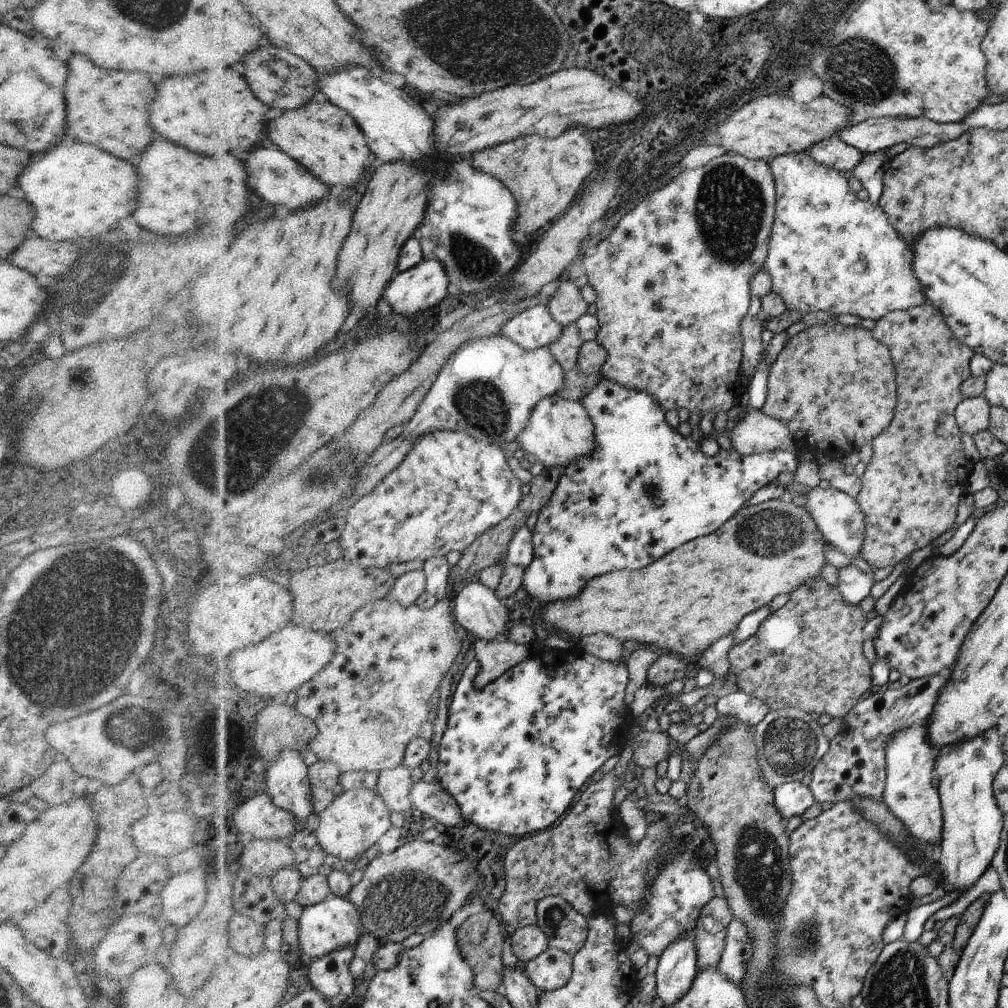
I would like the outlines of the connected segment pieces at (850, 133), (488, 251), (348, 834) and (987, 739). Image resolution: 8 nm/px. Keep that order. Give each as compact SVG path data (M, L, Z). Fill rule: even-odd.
M878 117L862 121L857 125L850 125L841 130L838 136L847 144L856 147L861 153L876 153L889 149L894 144L906 142L909 146L929 149L942 143L956 140L970 130L963 121L955 123L939 123L929 118L900 118L900 117Z
M468 159L451 163L441 160L441 165L437 166L437 170L435 181L431 184L430 205L428 205L426 220L415 232L415 237L423 244L425 258L444 263L451 273L451 282L457 284L464 292L478 294L478 292L500 289L504 284L502 280L506 282L504 276L510 276L508 272L520 260L518 246L510 236L514 220L518 216L514 196L500 179L479 171Z
M377 789L346 790L319 815L319 818L321 823L315 835L321 846L342 860L356 860L358 856L366 854L394 828L391 808Z
M996 728L988 729L983 735L962 741L946 749L938 750L934 775L940 780L939 795L943 805L944 830L938 846L936 864L942 886L946 892L967 892L998 852L1002 840L1004 814L994 800L992 780L1006 761L1003 754L1003 738Z

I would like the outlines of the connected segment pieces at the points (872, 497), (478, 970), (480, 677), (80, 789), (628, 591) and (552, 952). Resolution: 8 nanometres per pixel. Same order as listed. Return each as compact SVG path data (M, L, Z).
M929 302L909 308L908 310L897 310L885 314L876 321L876 326L874 326L872 332L880 342L883 342L889 348L891 357L894 359L895 381L898 383L898 404L895 406L894 420L891 422L891 425L887 429L884 429L884 432L880 433L873 442L872 458L861 477L861 489L856 500L861 506L866 524L866 538L859 556L866 560L868 564L874 566L874 568L884 568L885 566L895 566L905 560L914 551L927 547L949 528L955 529L956 510L958 510L960 499L966 494L966 484L968 484L970 468L973 468L972 462L965 455L961 439L962 431L960 430L955 410L964 400L962 384L972 376L970 361L974 356L974 351L967 343L963 343L959 338L956 338L954 331L947 325L944 315Z
M482 911L471 915L459 927L460 950L475 972L474 984L480 992L501 991L503 970L505 969L505 966L502 966L502 942L504 942L504 937L498 920L490 912Z
M506 639L473 641L475 658L480 663L480 672L475 678L475 687L482 688L507 670L520 664L531 655L531 648Z
M57 757L52 766L37 778L31 792L48 805L59 805L81 797L86 790L86 778L78 776L68 759Z
M770 499L740 509L716 534L696 538L680 546L680 550L672 550L672 554L656 560L652 566L642 570L616 569L593 578L575 599L544 605L543 619L560 632L576 638L606 633L622 642L636 640L660 653L701 656L717 640L736 633L738 622L748 612L769 605L778 594L791 594L820 576L827 563L826 552L831 547L806 507Z
M548 948L525 964L526 976L540 992L555 991L568 984L573 955L562 949Z

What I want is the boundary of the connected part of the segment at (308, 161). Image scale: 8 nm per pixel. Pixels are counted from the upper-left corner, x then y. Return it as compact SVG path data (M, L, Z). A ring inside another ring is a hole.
M316 99L300 110L287 111L284 116L269 122L268 128L271 144L276 144L285 150L324 182L330 182L330 186L340 186L340 184L348 188L358 186L358 182L368 174L368 168L372 166L372 148L368 144L368 137L363 127L349 110L327 99Z

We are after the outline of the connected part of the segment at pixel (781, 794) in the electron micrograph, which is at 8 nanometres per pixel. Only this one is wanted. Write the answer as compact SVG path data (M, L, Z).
M801 781L789 782L774 789L775 806L786 821L792 816L802 816L815 801L808 786Z

